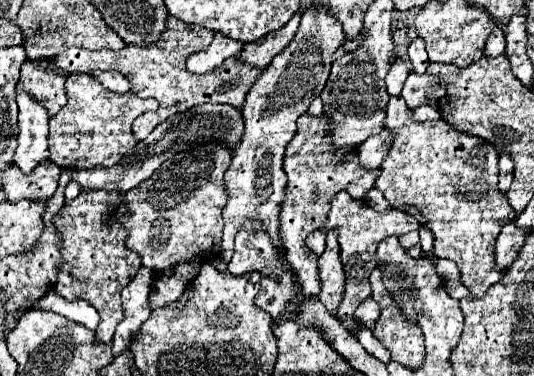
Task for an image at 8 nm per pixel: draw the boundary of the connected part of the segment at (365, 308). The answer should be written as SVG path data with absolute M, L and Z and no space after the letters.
M368 298L368 300L364 300L358 308L356 308L356 318L366 326L366 328L374 328L374 324L378 322L378 318L380 318L380 308L378 308L378 304L372 300L372 298Z

